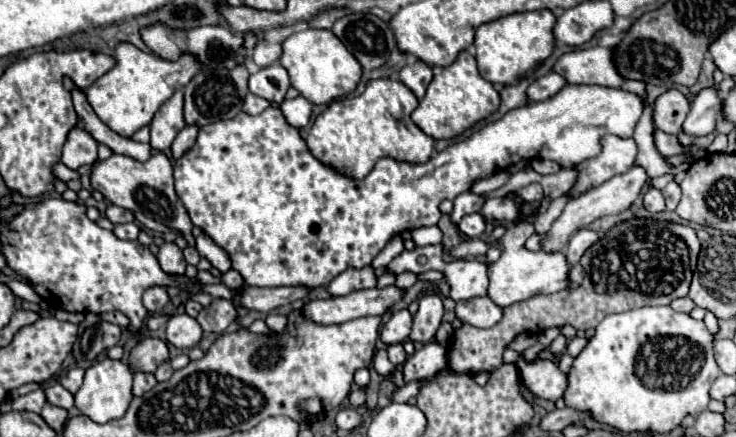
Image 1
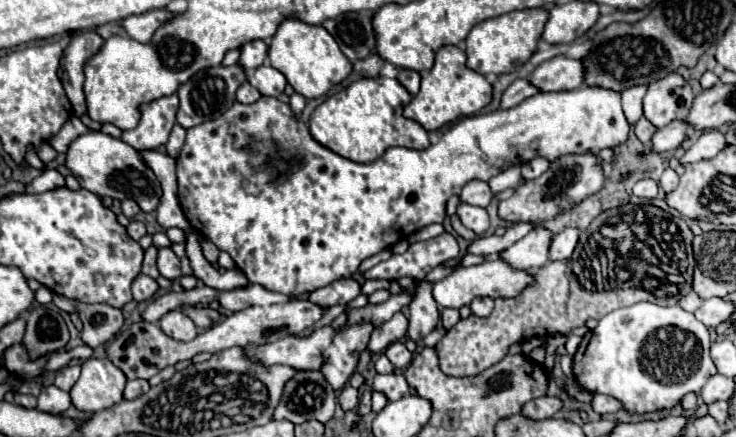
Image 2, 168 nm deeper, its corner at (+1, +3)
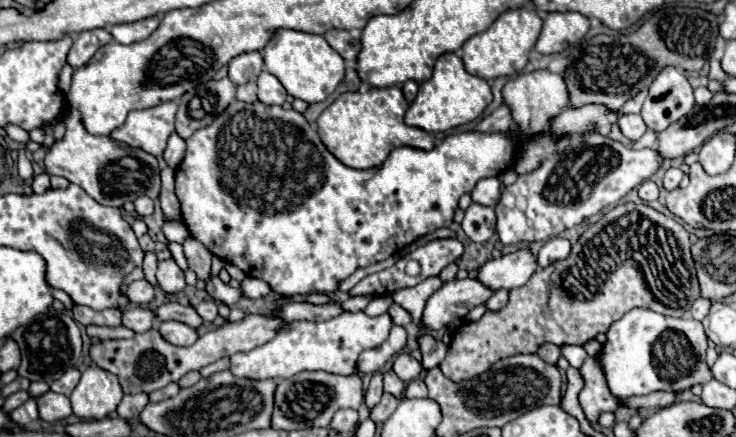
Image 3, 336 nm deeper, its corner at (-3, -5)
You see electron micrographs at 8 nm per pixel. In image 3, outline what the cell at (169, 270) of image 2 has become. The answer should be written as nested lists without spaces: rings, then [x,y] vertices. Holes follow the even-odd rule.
[[[170,258],[170,260],[162,260],[158,262],[158,272],[156,272],[156,278],[158,278],[158,284],[164,292],[170,292],[170,294],[176,294],[180,292],[186,282],[184,282],[184,272],[178,268],[178,264]]]

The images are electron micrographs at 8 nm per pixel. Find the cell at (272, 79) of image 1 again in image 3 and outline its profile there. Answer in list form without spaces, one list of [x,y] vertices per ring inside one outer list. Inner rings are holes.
[[[262,70],[262,74],[258,76],[258,100],[264,104],[284,104],[286,96],[288,94],[284,86],[278,82],[278,78]]]

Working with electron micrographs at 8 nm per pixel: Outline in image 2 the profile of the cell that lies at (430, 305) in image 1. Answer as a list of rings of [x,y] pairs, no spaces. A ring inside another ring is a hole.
[[[420,282],[416,288],[416,296],[410,304],[410,316],[408,316],[408,336],[414,342],[420,342],[424,336],[428,336],[440,320],[440,310],[436,306],[436,300],[432,298],[432,284]]]

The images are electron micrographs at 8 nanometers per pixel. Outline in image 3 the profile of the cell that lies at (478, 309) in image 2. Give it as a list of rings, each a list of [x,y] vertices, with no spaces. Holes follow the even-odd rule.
[[[496,290],[492,294],[492,298],[488,298],[486,306],[488,306],[488,310],[500,310],[500,308],[506,306],[506,302],[508,302],[508,292],[506,290]]]

